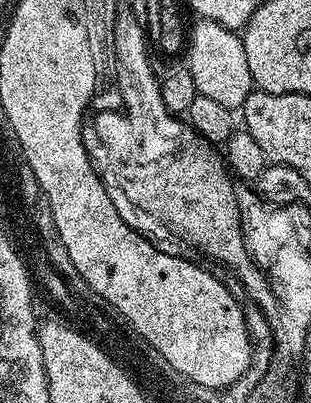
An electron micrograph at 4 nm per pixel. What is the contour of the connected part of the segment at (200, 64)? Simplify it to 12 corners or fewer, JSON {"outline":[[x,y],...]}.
{"outline":[[200,20],[186,42],[197,94],[239,111],[254,89],[243,37]]}

